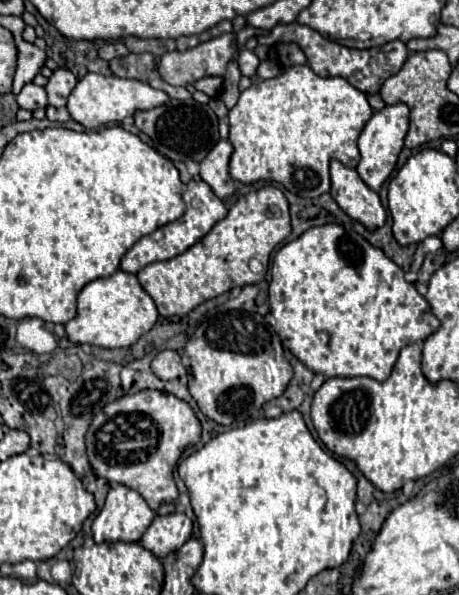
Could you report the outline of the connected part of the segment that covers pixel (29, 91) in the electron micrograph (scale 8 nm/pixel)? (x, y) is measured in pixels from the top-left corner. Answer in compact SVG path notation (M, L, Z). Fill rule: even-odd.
M26 84L22 88L22 92L16 96L20 108L24 110L36 110L36 108L46 108L48 102L46 102L46 90L42 86L36 86L36 84Z

